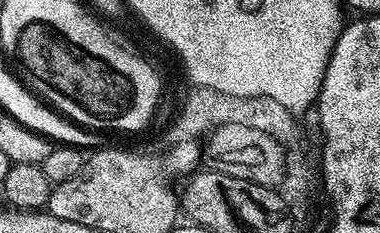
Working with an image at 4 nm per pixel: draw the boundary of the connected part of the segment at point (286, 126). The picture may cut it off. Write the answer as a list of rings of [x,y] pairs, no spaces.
[[[194,86],[190,90],[175,121],[165,133],[165,139],[170,146],[202,138],[216,126],[239,123],[241,126],[265,130],[284,145],[290,156],[298,153],[299,139],[295,131],[296,118],[275,99],[271,99],[269,96],[241,97],[225,95],[213,88],[203,88],[201,86]]]

